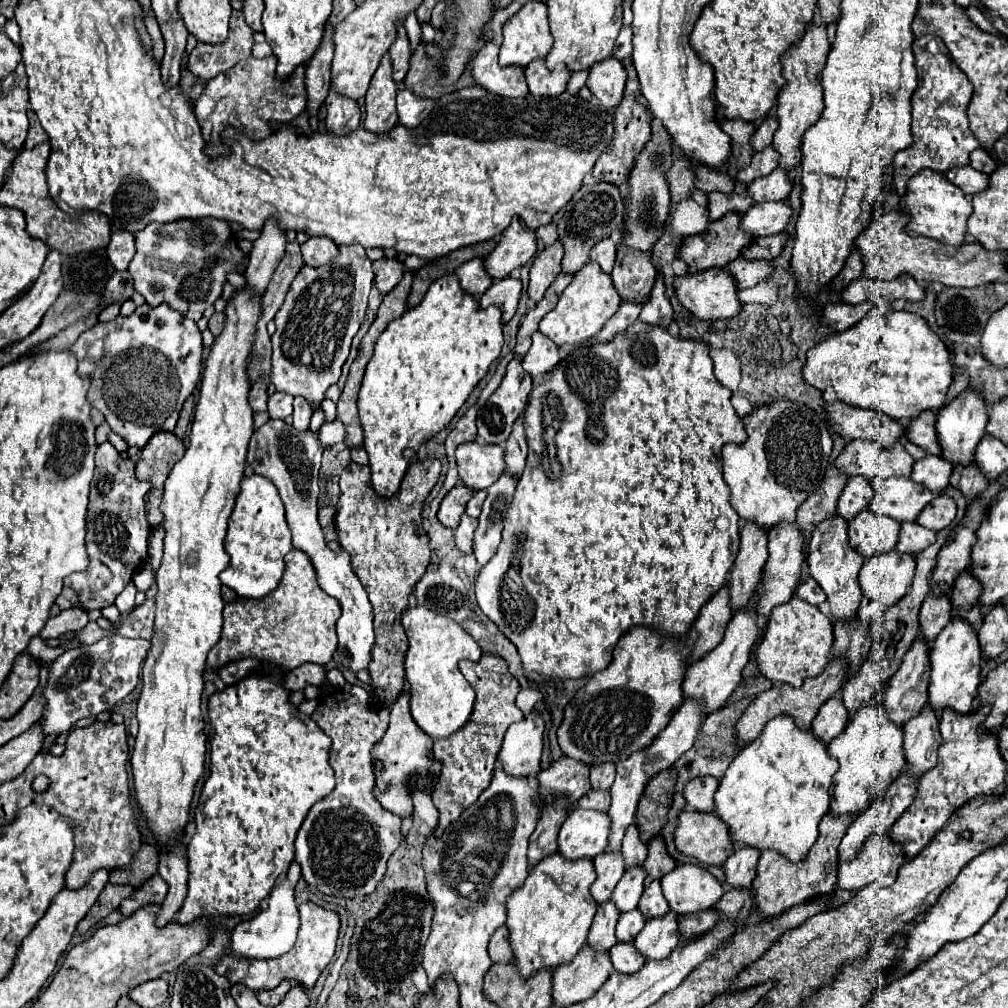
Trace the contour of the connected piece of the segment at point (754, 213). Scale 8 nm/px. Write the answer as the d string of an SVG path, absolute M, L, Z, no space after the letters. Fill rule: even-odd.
M769 201L763 205L753 205L741 215L739 227L755 237L767 237L781 233L791 217L791 207L785 201Z

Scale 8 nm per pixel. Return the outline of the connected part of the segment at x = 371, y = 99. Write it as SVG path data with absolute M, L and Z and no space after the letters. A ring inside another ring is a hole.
M385 53L365 95L365 127L373 133L385 133L397 125L395 113L397 85L391 77L391 59Z

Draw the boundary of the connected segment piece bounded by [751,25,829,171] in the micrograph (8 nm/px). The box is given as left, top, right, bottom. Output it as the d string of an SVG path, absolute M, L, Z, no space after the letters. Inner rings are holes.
M809 25L803 39L793 45L785 55L783 55L783 77L787 79L787 85L779 93L779 105L777 105L777 121L767 117L755 135L751 137L751 147L753 151L763 151L767 145L775 145L779 153L779 167L785 171L791 171L799 159L801 159L801 137L807 127L811 127L823 111L823 91L819 87L819 73L823 71L827 63L827 53L829 53L829 43L827 43L827 27L825 25ZM777 131L777 133L775 133ZM775 135L775 137L773 137Z

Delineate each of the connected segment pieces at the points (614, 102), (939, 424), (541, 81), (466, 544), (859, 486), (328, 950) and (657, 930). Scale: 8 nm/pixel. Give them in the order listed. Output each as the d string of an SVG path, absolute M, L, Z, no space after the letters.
M609 57L607 61L601 61L599 65L593 65L589 69L589 77L587 77L585 87L609 111L621 103L625 79L627 79L627 73L623 69L623 63L617 61L615 57Z
M965 389L955 401L937 411L935 431L941 447L941 457L951 465L963 465L963 467L971 465L975 447L985 435L985 425L987 425L987 403L973 389Z
M533 61L525 69L525 79L531 95L537 97L555 97L565 91L571 73L551 73L545 69L543 61Z
M463 515L459 527L455 529L457 547L463 553L473 553L473 533L475 533L475 529L477 529L477 519L473 519L469 515Z
M849 477L847 485L839 497L837 513L849 521L859 511L867 509L867 501L871 501L871 483L863 481L863 477Z
M303 903L299 907L301 915L301 929L299 937L295 941L295 947L277 957L277 959L247 959L247 957L235 957L235 955L225 955L221 961L215 965L215 971L223 977L229 979L231 985L243 983L251 991L269 991L275 989L281 981L291 981L293 985L303 985L305 989L311 989L321 975L321 971L327 967L331 961L335 947L337 947L337 935L339 935L339 915L327 909L317 907L315 903Z
M667 913L655 921L647 921L641 933L635 937L635 949L645 957L645 961L661 961L667 959L669 953L679 943L677 931L677 913Z

